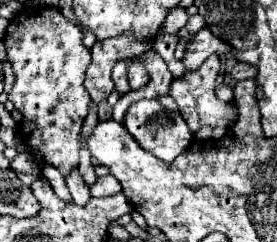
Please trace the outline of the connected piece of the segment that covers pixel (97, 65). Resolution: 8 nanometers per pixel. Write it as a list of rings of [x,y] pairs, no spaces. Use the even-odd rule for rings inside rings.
[[[129,32],[123,36],[115,36],[111,40],[95,42],[91,48],[91,64],[87,68],[84,86],[95,104],[107,100],[113,92],[111,84],[111,68],[123,60],[133,58],[153,46],[153,40],[135,40]]]

